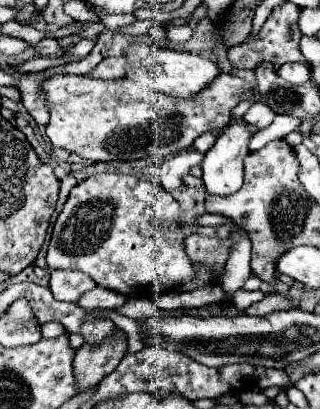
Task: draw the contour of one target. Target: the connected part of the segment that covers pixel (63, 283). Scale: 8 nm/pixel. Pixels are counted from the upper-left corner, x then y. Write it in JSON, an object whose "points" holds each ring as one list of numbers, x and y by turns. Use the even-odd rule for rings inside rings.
{"points":[[52,270,50,276,50,290,56,300,76,302,84,292,96,288,96,282,78,270]]}

